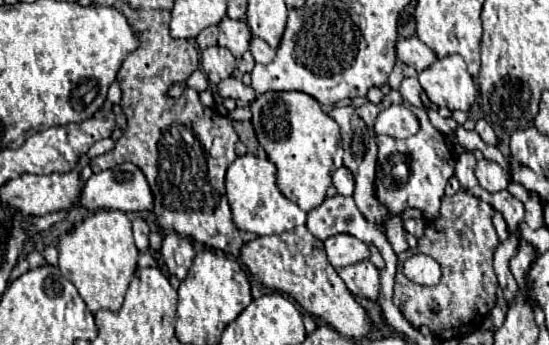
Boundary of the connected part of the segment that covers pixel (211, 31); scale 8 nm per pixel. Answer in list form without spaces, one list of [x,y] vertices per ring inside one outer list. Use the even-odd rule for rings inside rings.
[[[210,25],[206,27],[198,37],[196,37],[196,43],[200,49],[206,49],[208,45],[216,45],[216,39],[218,39],[218,27],[216,25]]]

